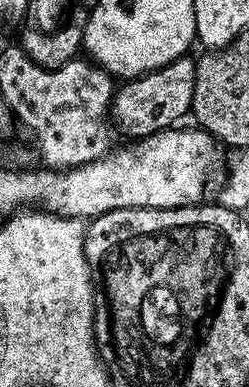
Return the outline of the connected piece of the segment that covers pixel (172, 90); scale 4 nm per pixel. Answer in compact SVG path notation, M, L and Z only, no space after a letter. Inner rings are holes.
M184 56L139 78L126 79L120 85L123 87L114 91L109 107L110 121L118 129L120 126L125 133L135 134L134 136L156 134L182 123L179 121L191 114L195 63L194 57Z

